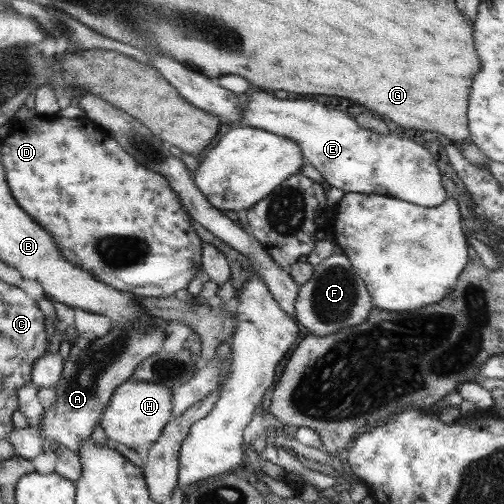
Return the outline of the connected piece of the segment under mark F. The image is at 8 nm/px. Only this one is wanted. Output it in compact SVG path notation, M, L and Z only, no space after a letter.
M342 252L332 253L314 266L311 278L305 284L298 286L293 319L299 326L303 326L307 330L307 334L325 336L343 327L356 326L363 322L373 307L370 300L362 278L359 278L348 258Z

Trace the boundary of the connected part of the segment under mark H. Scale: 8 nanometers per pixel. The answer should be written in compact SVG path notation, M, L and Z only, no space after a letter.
M128 379L120 384L99 418L100 427L104 430L108 442L112 440L131 450L143 452L157 440L163 426L171 418L171 395L171 390L152 382Z

